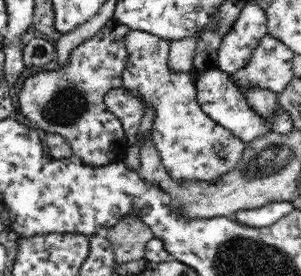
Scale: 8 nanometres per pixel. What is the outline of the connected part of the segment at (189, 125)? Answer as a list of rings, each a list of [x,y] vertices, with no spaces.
[[[130,29],[125,44],[128,61],[122,74],[122,87],[140,96],[145,108],[155,110],[151,138],[171,177],[214,183],[234,169],[242,159],[245,142],[204,113],[197,101],[196,79],[191,77],[189,70],[173,72],[169,69],[170,41]]]

